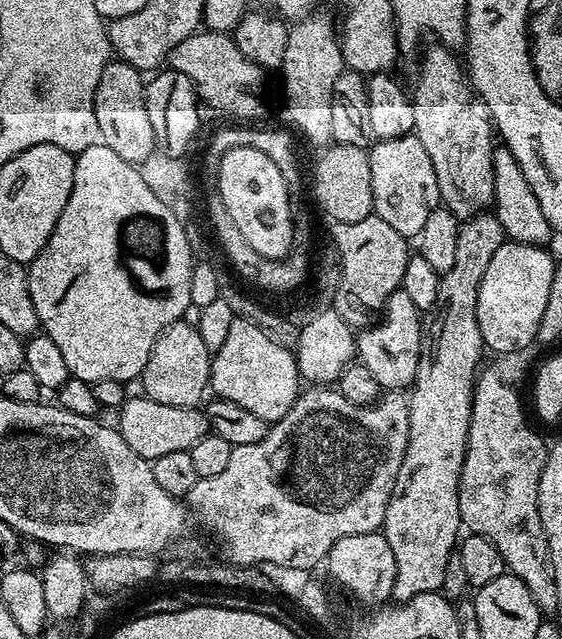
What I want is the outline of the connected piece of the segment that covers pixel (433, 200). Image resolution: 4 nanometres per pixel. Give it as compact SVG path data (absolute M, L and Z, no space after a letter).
M412 133L394 139L376 140L368 148L371 161L371 189L373 190L373 214L378 215L395 233L412 240L420 236L427 217L441 203L439 181L435 181L435 165L423 149L423 141Z

